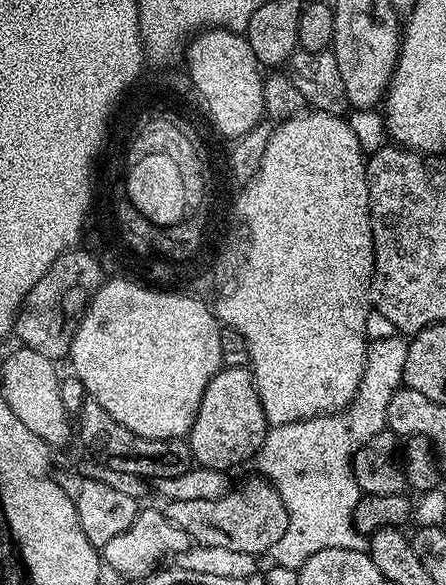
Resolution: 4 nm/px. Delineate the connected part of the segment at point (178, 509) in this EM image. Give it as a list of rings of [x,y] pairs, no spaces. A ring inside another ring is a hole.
[[[254,475],[242,489],[234,488],[227,495],[221,497],[223,507],[213,505],[215,499],[183,499],[171,501],[164,506],[163,512],[171,515],[171,523],[179,523],[179,527],[191,529],[198,539],[203,539],[203,533],[207,537],[207,543],[215,543],[215,547],[228,547],[231,551],[247,551],[254,555],[268,554],[283,539],[283,531],[287,531],[287,507],[283,507],[283,499],[279,491],[271,482]],[[219,511],[223,515],[223,529],[215,529],[219,525]],[[207,513],[207,521],[203,523],[203,517]],[[203,523],[203,525],[197,525]],[[219,537],[219,539],[215,539]]]

